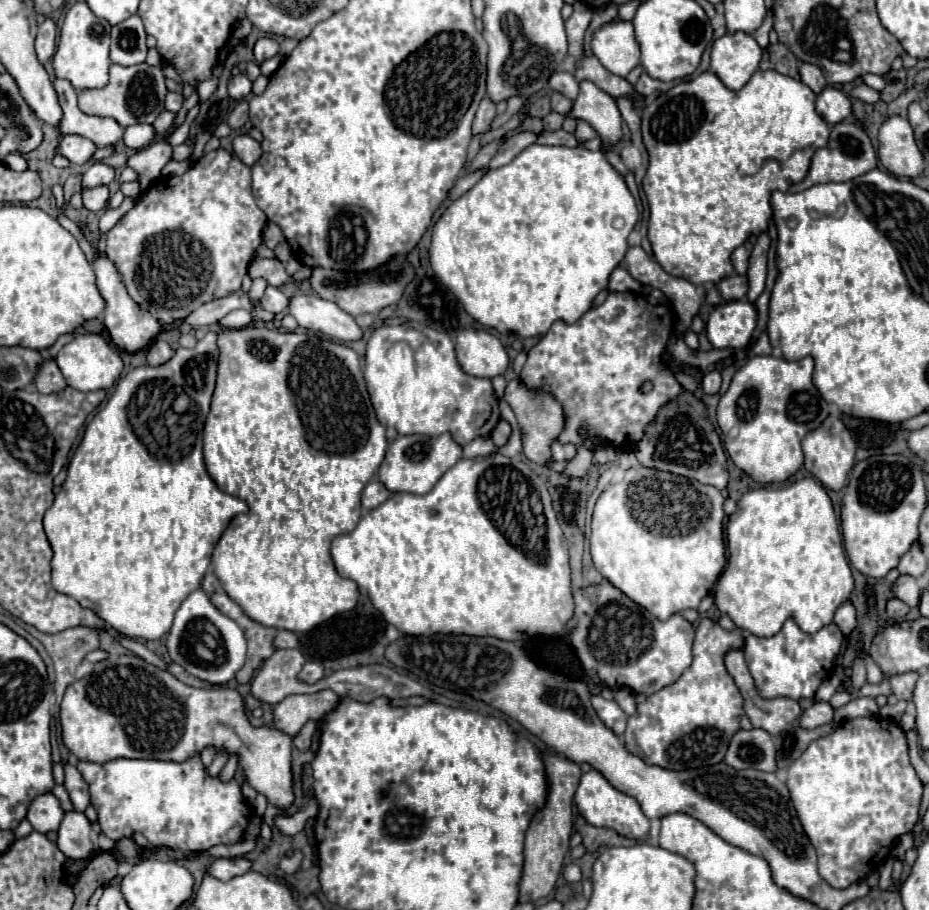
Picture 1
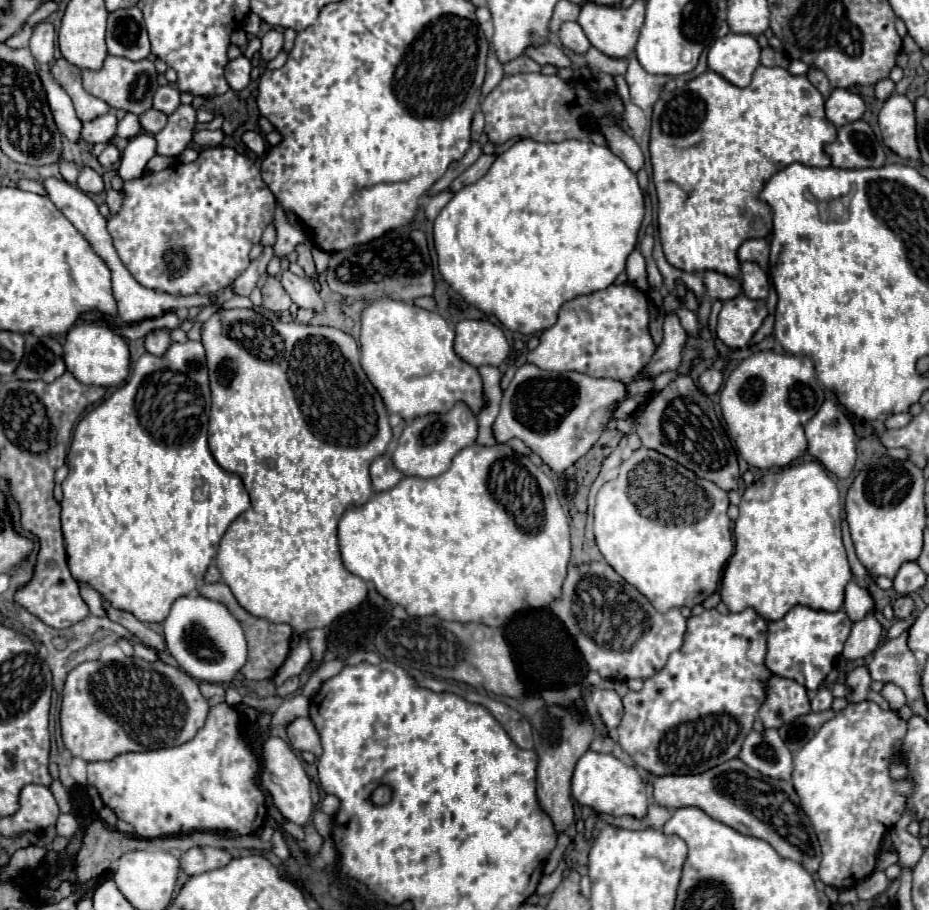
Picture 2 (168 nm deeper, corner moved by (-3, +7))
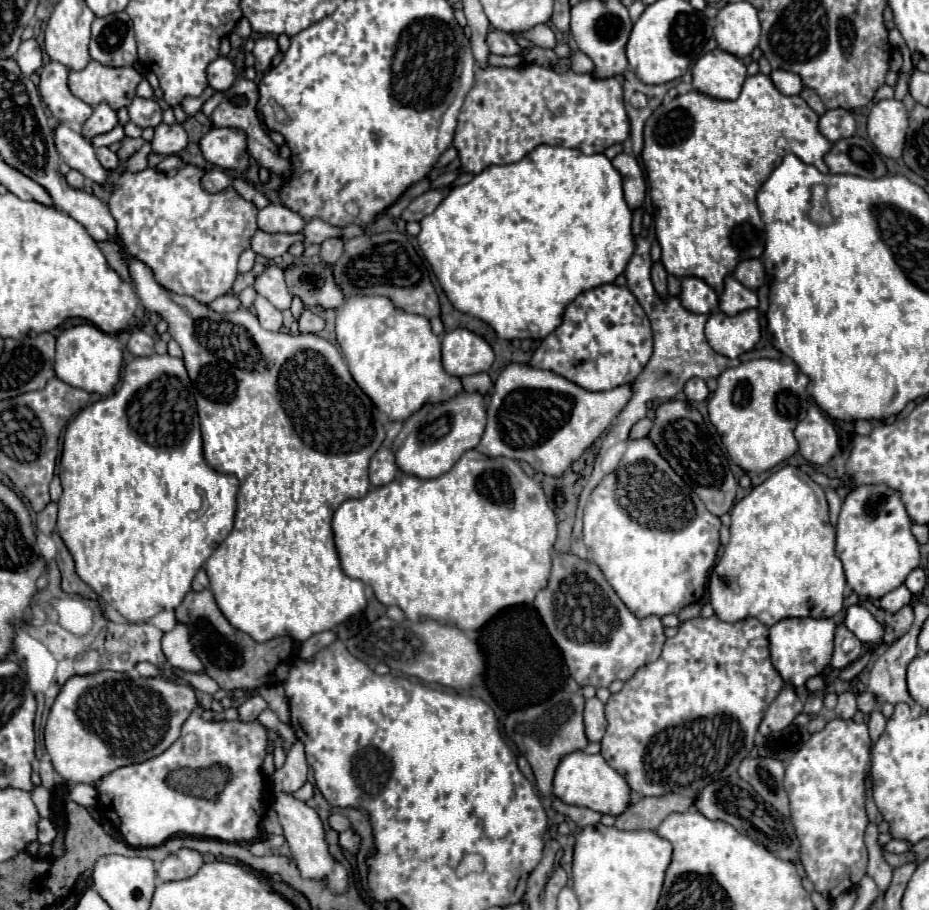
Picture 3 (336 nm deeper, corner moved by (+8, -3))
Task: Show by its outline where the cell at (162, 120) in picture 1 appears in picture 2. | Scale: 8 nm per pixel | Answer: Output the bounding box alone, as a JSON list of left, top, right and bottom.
[139,109,167,135]

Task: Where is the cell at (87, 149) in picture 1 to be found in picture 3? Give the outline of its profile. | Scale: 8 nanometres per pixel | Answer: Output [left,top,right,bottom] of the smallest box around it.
[82,103,118,139]

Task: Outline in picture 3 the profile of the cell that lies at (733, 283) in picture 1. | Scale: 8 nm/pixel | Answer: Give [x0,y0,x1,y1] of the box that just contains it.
[680,277,718,313]

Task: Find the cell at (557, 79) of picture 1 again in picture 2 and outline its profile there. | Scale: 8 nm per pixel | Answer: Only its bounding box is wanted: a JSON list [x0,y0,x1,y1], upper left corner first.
[527,35,575,69]

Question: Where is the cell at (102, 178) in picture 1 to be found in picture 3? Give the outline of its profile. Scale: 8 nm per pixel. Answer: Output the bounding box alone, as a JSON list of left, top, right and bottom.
[96,147,118,171]

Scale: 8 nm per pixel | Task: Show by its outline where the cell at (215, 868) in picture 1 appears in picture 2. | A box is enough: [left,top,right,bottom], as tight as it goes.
[181,847,233,875]

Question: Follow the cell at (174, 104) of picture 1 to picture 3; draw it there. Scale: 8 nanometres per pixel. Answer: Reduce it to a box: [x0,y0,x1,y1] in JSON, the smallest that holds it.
[128,97,162,129]

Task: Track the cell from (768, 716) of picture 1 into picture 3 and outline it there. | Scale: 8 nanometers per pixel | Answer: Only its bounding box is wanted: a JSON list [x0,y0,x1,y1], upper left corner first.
[760,687,802,735]

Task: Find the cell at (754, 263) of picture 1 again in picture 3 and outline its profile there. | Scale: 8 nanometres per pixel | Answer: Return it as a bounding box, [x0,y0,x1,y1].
[718,275,758,315]

